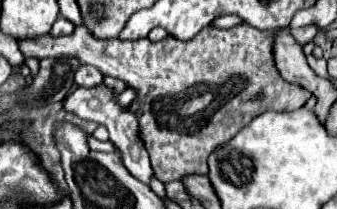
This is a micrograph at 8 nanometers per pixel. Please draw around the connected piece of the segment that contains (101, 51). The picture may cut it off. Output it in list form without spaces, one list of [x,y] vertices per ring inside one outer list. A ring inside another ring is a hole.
[[[242,22],[234,28],[220,30],[214,26],[204,28],[196,38],[182,42],[178,38],[164,38],[160,42],[150,42],[148,38],[140,40],[102,40],[90,34],[88,28],[78,26],[70,36],[52,38],[38,36],[36,40],[18,42],[20,52],[28,58],[60,58],[60,56],[74,56],[84,64],[98,68],[102,74],[116,76],[124,80],[128,86],[138,90],[138,100],[130,104],[140,116],[140,136],[148,146],[150,162],[158,180],[172,182],[180,180],[184,174],[208,174],[208,156],[222,144],[226,144],[236,132],[240,132],[248,122],[260,116],[266,110],[300,110],[312,94],[298,84],[286,82],[274,66],[272,60],[272,34],[266,30],[252,28],[250,24]]]

